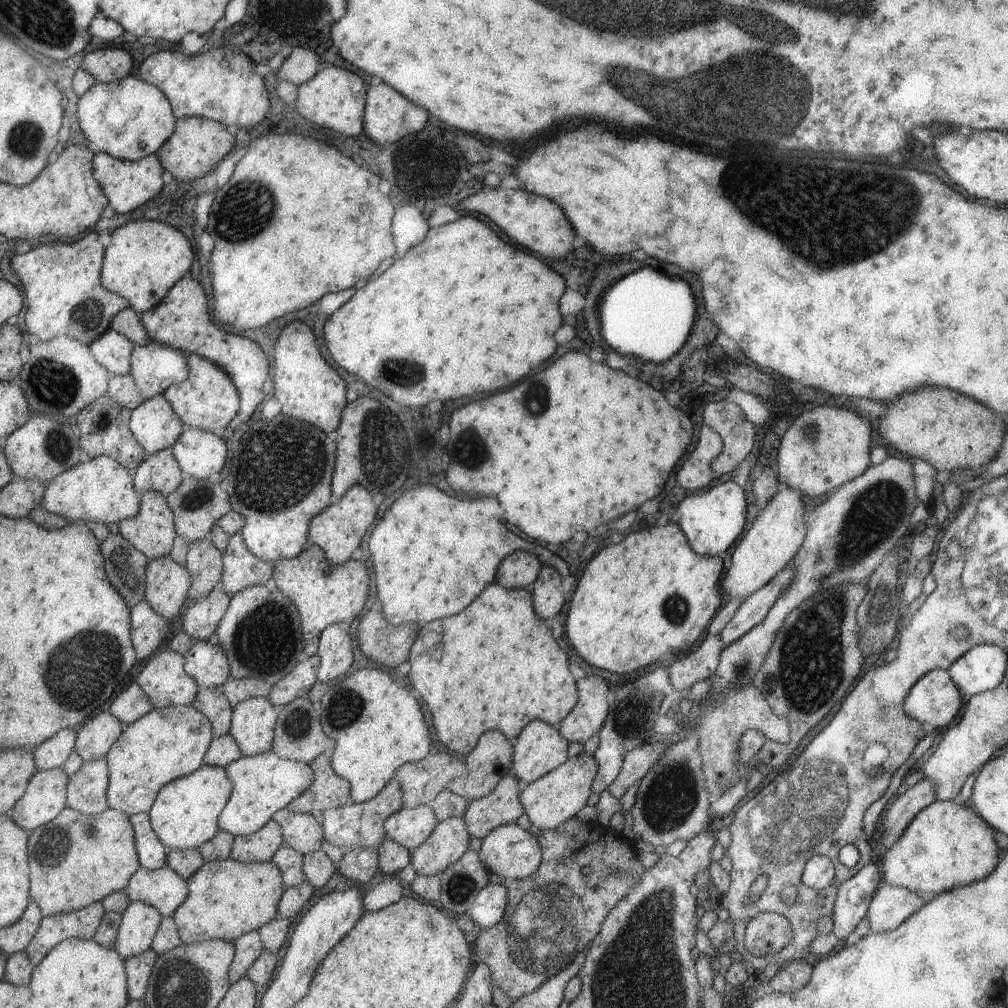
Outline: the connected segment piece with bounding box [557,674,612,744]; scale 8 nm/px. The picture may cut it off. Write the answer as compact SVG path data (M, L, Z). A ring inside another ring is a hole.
M593 674L575 680L575 685L577 702L557 728L567 743L583 744L593 734L599 733L612 700L605 680Z

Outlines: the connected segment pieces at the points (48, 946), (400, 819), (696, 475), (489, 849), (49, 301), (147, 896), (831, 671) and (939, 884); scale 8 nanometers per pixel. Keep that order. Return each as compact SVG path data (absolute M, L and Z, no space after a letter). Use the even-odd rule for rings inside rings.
M95 901L82 909L55 913L42 917L36 933L24 948L29 962L34 967L56 944L62 940L74 939L89 940L101 922L104 908L100 901Z
M420 805L391 814L383 822L383 830L387 839L412 852L429 837L437 823L433 810L428 805Z
M703 423L695 449L675 474L676 484L689 492L705 488L714 477L710 467L711 461L721 452L721 449L721 437L710 426Z
M515 823L505 824L493 828L481 840L481 848L477 851L481 865L489 874L495 874L504 879L523 879L527 878L537 870L541 863L541 848L535 836L532 836Z
M89 232L83 238L71 243L56 240L53 243L37 244L36 248L30 249L27 253L11 258L11 268L19 277L27 300L25 328L33 341L47 341L67 336L88 346L110 329L111 320L117 312L129 307L125 298L109 292L101 285L100 271L104 249L97 238L97 234Z
M165 865L151 870L139 866L123 891L130 901L148 904L166 917L185 900L188 890L186 881Z
M867 580L843 582L805 598L783 620L773 636L765 660L757 668L752 685L761 692L763 699L776 716L783 716L788 723L789 741L786 744L765 740L755 754L757 760L771 771L781 768L806 733L822 720L839 700L847 695L847 688L857 679L863 654L857 648L855 612L865 597Z
M957 800L934 801L907 824L905 832L896 841L887 845L887 850L881 856L883 881L887 885L902 887L929 898L982 880L993 872L999 862L1001 851L996 846L992 831L977 814L971 812L967 804Z

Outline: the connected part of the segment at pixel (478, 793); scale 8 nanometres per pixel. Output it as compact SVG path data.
M487 731L483 732L478 737L478 742L475 748L467 755L463 756L465 759L465 767L467 778L464 782L451 782L449 791L455 795L465 798L468 802L474 799L479 799L487 796L497 782L511 774L511 758L513 756L513 743L501 734L501 732Z

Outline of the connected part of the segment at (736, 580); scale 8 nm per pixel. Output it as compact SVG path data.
M780 486L777 494L759 510L751 528L745 528L745 534L733 548L731 564L725 576L721 578L724 599L741 598L745 601L749 594L765 586L791 558L794 558L806 533L806 517L800 497L801 494L792 488Z

